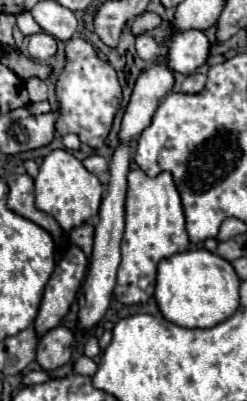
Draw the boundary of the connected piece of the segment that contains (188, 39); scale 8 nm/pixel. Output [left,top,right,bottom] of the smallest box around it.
[168,30,210,74]

